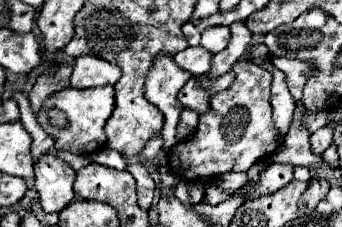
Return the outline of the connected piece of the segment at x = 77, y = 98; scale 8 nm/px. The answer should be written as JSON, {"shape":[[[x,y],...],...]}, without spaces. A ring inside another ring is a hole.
{"shape":[[[65,87],[61,91],[57,91],[53,97],[45,99],[41,111],[37,113],[37,123],[43,127],[43,131],[55,139],[55,147],[59,151],[71,151],[77,155],[89,155],[95,153],[99,149],[105,147],[105,133],[103,133],[103,125],[105,121],[111,117],[111,111],[115,107],[115,99],[113,99],[113,87],[95,87],[95,89],[73,89],[73,87]],[[49,109],[59,109],[67,115],[67,127],[55,127],[49,123]]]}

